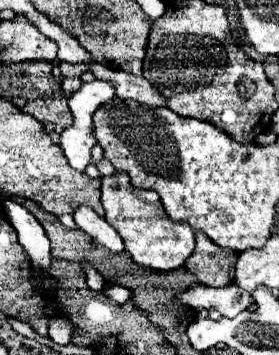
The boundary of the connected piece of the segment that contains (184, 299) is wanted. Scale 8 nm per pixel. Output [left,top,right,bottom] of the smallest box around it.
[176,283,254,319]

